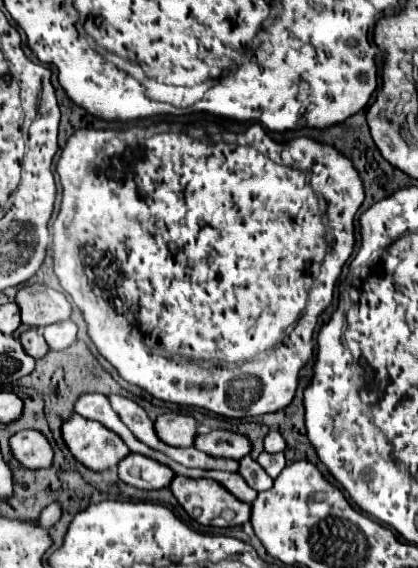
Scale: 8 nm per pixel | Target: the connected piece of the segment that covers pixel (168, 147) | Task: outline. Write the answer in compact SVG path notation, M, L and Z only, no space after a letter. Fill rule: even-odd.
M205 120L203 128L213 128L215 140L229 140L233 144L225 144L225 142L211 144L207 138L199 140L199 138L193 138L183 132L159 132L149 138L139 138L135 146L127 146L123 151L116 150L114 146L111 151L105 151L103 148L109 148L111 140L114 144L119 143L120 140L125 140L127 132L133 132L133 130L137 132L137 128L125 128L125 130L81 128L81 130L75 130L67 138L63 154L57 162L57 174L61 176L61 184L63 184L63 200L61 200L59 214L53 222L53 244L51 244L53 272L55 272L61 288L71 296L73 304L77 304L77 308L81 310L83 320L87 322L87 334L89 334L93 346L119 372L119 376L123 380L127 380L133 386L139 386L141 390L149 392L153 398L163 400L163 402L205 408L205 410L209 410L217 416L229 418L229 420L245 420L245 418L257 418L257 416L263 416L269 412L283 410L295 398L295 390L299 384L299 372L313 356L313 346L315 346L313 330L315 330L317 318L325 308L329 308L329 304L333 300L333 286L341 274L343 264L347 262L347 258L353 252L353 244L355 244L353 218L365 200L365 190L363 190L363 180L361 180L359 172L353 168L353 162L349 158L345 158L333 146L321 144L311 138L295 138L289 142L277 142L265 132L265 128L261 124L247 126L243 132L231 132L219 122ZM305 168L319 168L319 178L321 178L319 188L329 204L327 214L323 214L319 210L319 198L307 178ZM327 228L333 232L331 246L325 242ZM119 296L123 296L121 304L125 304L125 312L115 310ZM293 324L295 324L293 332L283 342L281 340L283 332L287 328L291 328ZM201 362L211 362L213 368L203 368Z

